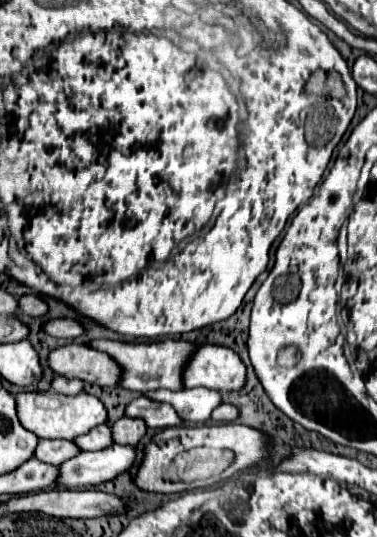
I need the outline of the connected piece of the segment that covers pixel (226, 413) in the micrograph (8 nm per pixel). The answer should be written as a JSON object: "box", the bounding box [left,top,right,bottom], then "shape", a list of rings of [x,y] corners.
{"box":[212,404,238,422],"shape":[[[220,404],[214,412],[212,412],[212,420],[214,422],[234,422],[238,418],[238,410],[228,406],[228,404]]]}

